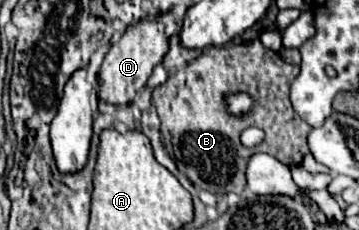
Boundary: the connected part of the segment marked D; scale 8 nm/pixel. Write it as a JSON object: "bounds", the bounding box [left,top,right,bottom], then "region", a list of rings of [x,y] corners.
{"bounds":[99,18,169,104],"region":[[[159,18],[153,20],[141,20],[131,30],[127,30],[119,42],[115,42],[101,68],[99,68],[99,100],[105,100],[107,104],[129,104],[137,92],[141,92],[147,86],[147,80],[153,72],[153,68],[165,58],[169,52],[169,36],[165,32],[165,24]]]}

